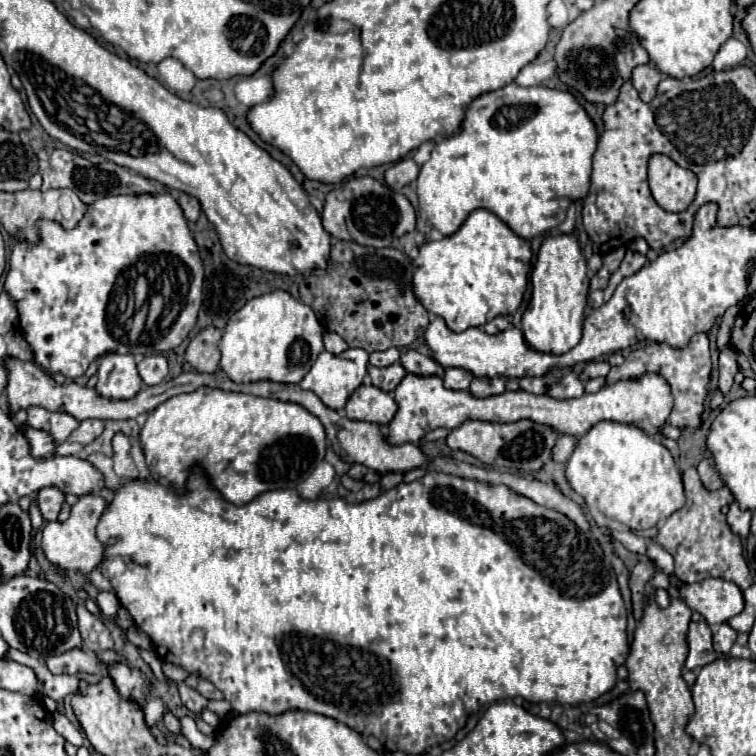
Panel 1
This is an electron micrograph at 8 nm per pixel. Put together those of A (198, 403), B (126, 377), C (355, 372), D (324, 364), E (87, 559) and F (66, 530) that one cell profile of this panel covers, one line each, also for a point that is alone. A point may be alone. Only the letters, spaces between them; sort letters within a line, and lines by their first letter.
A
B
C D
E F

